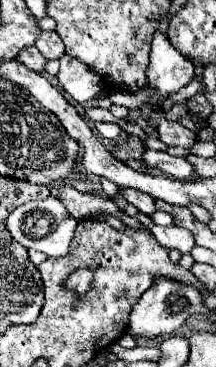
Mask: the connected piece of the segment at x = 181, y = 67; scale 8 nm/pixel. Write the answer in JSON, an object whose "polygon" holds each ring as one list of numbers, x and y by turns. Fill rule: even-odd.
{"polygon":[[155,31,153,35,153,47,151,47,151,61,149,61,149,69,147,69,147,79,149,79,149,85,145,87,145,91,135,91,135,93,121,93,121,91,113,91,109,95,109,99,115,103,115,105,123,105,127,109,141,109,145,103,151,103,155,107,161,107,161,103,157,103,159,97,167,97,169,93,173,91,179,91,181,87,189,85,193,81,193,63,189,57,185,57,183,53,175,51,175,47,169,43,169,39,161,33,161,31]]}

